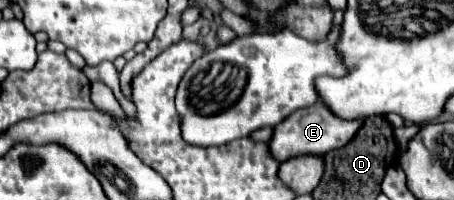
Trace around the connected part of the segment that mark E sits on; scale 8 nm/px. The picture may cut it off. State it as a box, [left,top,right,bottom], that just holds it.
[270,101,364,161]

